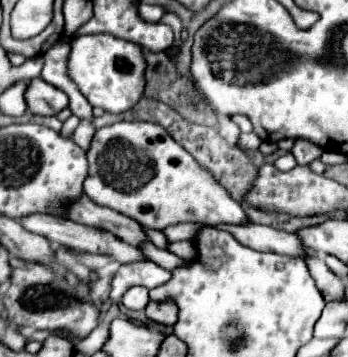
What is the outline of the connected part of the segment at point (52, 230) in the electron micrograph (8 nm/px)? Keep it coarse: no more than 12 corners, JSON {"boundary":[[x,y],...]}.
{"boundary":[[26,216],[20,224],[50,240],[68,246],[108,254],[118,264],[148,260],[138,246],[108,230],[68,218]]}

